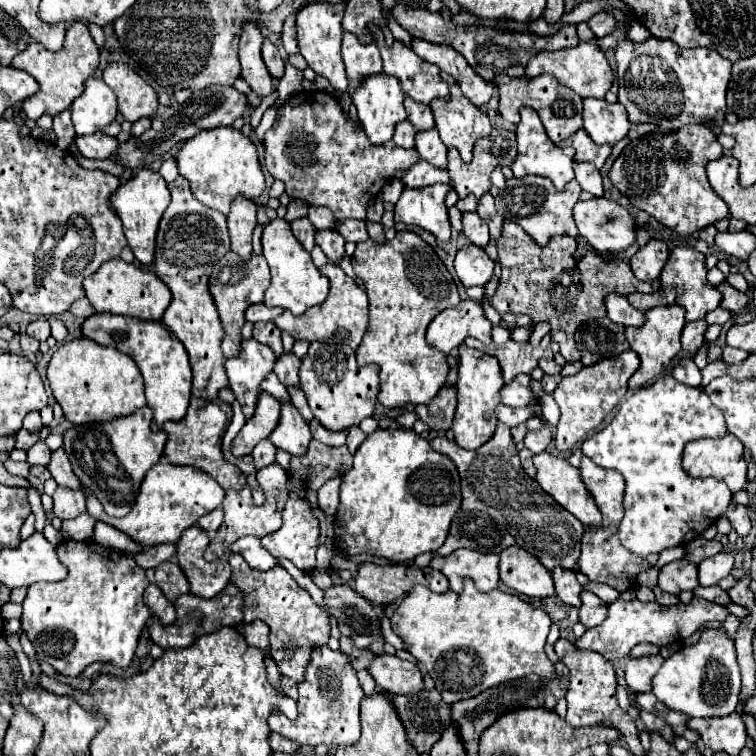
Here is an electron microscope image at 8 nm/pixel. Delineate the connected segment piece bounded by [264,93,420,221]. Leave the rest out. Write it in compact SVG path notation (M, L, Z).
M314 93L312 99L306 101L308 95L300 95L304 99L290 99L286 101L278 111L278 121L270 131L264 135L264 165L270 171L274 179L280 179L286 183L286 193L292 199L302 199L308 205L322 205L328 207L336 221L342 219L366 219L366 205L370 199L374 199L386 181L394 177L394 171L402 169L408 171L420 157L416 155L416 149L404 149L398 147L394 141L384 143L384 147L372 147L368 143L368 137L364 135L364 129L360 123L354 123L346 113L342 111L340 103L328 95L328 93Z

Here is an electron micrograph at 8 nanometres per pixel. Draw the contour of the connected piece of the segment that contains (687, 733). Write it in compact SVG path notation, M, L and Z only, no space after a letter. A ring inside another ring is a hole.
M672 713L672 715L668 717L668 723L670 723L670 727L672 727L672 731L674 731L676 735L688 739L690 743L698 743L700 735L696 735L696 731L690 731L690 729L686 727L686 721L688 721L688 717L682 715L682 713Z

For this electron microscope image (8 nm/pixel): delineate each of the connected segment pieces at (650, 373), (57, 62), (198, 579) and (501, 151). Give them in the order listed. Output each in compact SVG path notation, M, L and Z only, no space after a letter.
M654 307L644 315L646 315L646 323L642 327L626 329L626 339L630 343L630 349L636 351L640 357L640 369L630 377L628 383L630 389L638 389L646 383L652 383L662 375L662 371L670 365L670 361L680 353L680 333L686 323L684 307Z
M72 23L68 27L64 47L60 51L48 51L42 43L32 41L30 47L26 51L22 51L20 55L16 55L14 61L12 61L12 67L30 73L40 83L40 91L36 95L28 97L22 103L22 109L26 113L26 117L36 121L44 113L54 117L60 111L70 109L72 101L82 95L86 79L94 77L94 73L98 69L98 55L100 55L100 51L98 51L86 23Z
M190 527L182 533L180 541L176 543L178 551L178 565L188 577L190 593L200 595L204 599L216 597L230 581L230 565L228 561L212 561L208 563L202 555L208 547L210 539L206 531L200 527Z
M494 129L488 137L482 137L476 141L474 145L474 159L472 163L464 163L458 155L456 149L450 149L448 151L448 173L450 173L450 181L454 185L454 191L458 193L460 199L464 199L468 193L474 193L476 199L480 199L490 187L492 187L492 181L490 181L490 173L496 169L496 167L502 167L502 165L512 165L514 159L518 155L518 147L516 147L516 135L508 129Z

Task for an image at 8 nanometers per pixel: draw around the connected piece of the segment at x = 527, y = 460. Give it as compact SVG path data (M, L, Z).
M522 449L518 455L520 455L522 467L524 467L524 471L528 473L528 477L536 477L536 469L534 469L534 465L532 465L532 457L534 457L534 453L528 451L528 449Z

